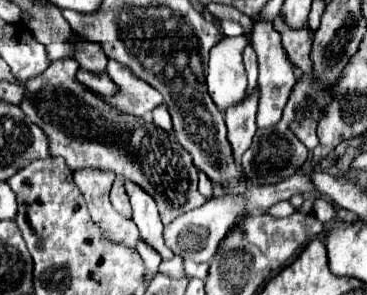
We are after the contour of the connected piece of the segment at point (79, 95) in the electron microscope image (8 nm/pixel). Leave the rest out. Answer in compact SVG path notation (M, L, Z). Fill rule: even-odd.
M73 58L51 64L43 74L29 80L27 88L29 92L21 110L33 124L45 130L51 156L65 158L71 170L89 166L111 170L121 180L137 182L137 186L157 202L163 224L205 204L197 190L197 168L193 166L189 152L149 118L123 114L105 102L103 96L81 86L81 82L77 82L77 62Z

